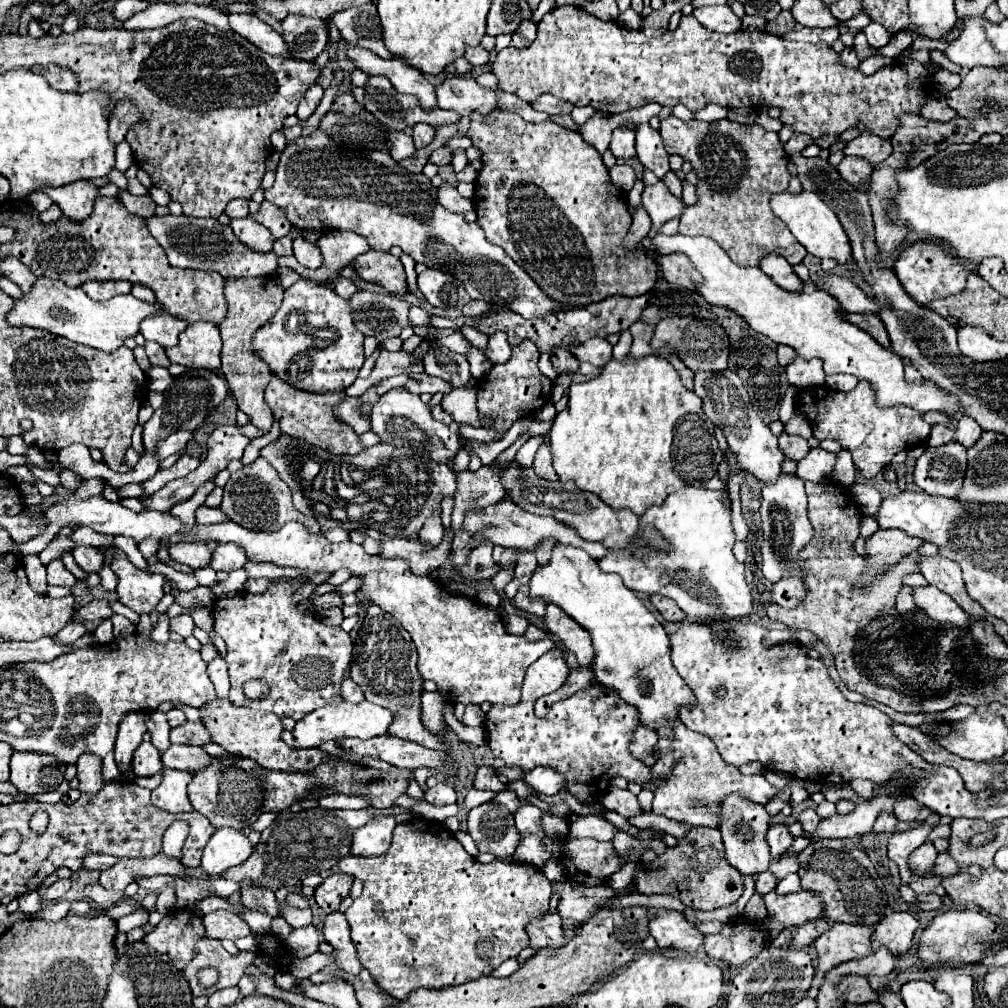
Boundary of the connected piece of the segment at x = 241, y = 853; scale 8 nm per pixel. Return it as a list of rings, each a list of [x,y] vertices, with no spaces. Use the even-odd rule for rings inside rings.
[[[233,828],[217,830],[203,850],[201,868],[207,876],[219,876],[227,868],[243,864],[253,854],[253,844]]]

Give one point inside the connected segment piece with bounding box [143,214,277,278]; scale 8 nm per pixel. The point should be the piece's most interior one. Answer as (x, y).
(188, 244)

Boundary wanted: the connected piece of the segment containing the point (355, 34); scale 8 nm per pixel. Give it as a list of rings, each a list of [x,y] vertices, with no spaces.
[[[373,2],[361,8],[351,8],[351,10],[333,14],[331,24],[337,26],[337,30],[341,32],[341,38],[347,40],[349,44],[363,46],[377,56],[393,56],[391,52],[387,52],[381,40],[381,24]]]

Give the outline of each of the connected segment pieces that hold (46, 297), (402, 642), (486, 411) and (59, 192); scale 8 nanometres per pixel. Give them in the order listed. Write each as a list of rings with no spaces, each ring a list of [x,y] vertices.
[[[39,278],[31,292],[27,292],[21,300],[15,300],[15,308],[9,312],[9,324],[27,324],[95,350],[115,352],[127,338],[133,338],[139,332],[141,320],[155,316],[157,312],[163,312],[161,304],[149,304],[133,294],[121,294],[107,302],[95,302],[81,288],[67,288],[59,280]]]
[[[369,604],[367,616],[353,640],[353,654],[349,666],[351,680],[361,686],[365,698],[373,704],[379,704],[393,712],[395,720],[391,724],[389,734],[399,736],[403,740],[417,742],[425,748],[433,750],[449,750],[445,740],[425,732],[421,724],[421,694],[423,694],[423,678],[417,670],[417,650],[409,636],[409,632],[387,612],[377,608],[377,604]]]
[[[531,340],[521,342],[513,348],[509,362],[495,364],[487,376],[477,382],[477,410],[481,416],[489,416],[491,422],[485,426],[487,430],[505,432],[519,418],[531,416],[539,412],[547,402],[551,402],[553,382],[543,376],[537,368],[539,350]]]
[[[79,180],[77,184],[69,184],[61,188],[45,186],[45,188],[37,188],[37,192],[51,196],[59,204],[63,214],[73,222],[87,220],[93,212],[93,202],[97,198],[97,188],[87,180]]]

